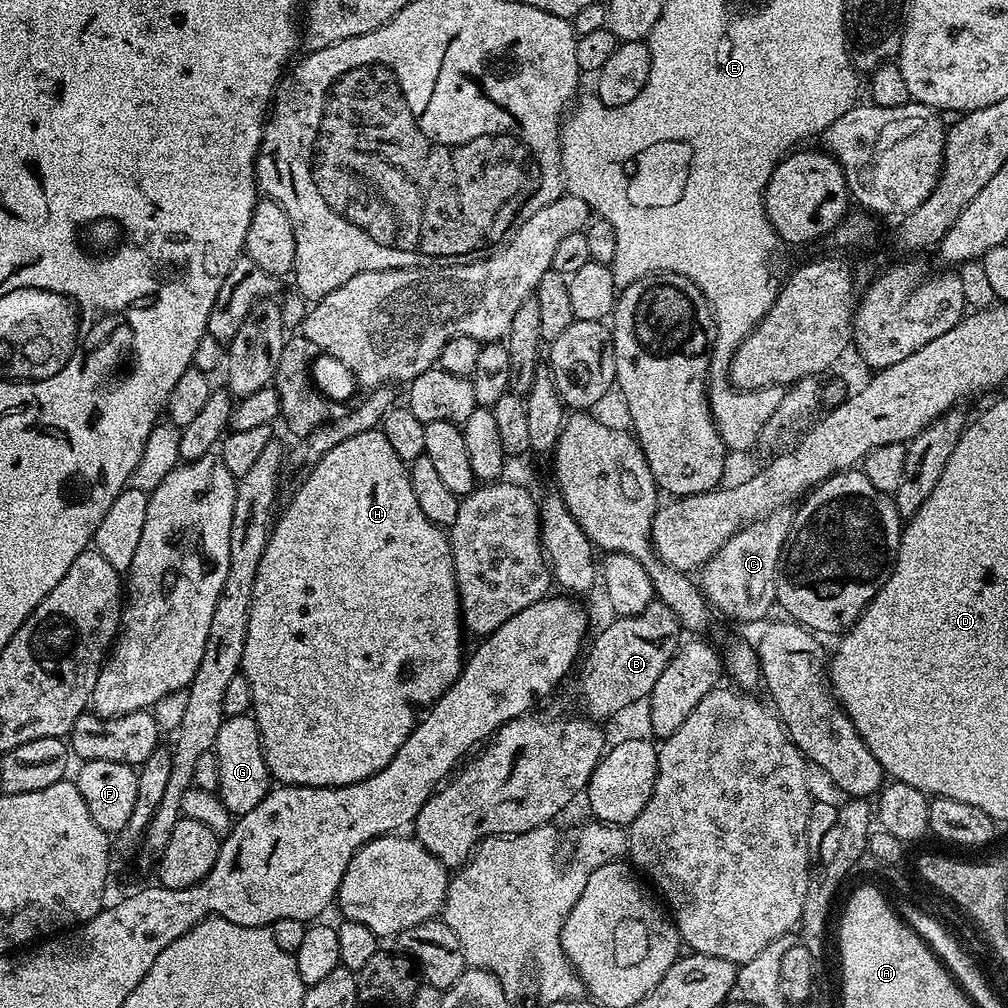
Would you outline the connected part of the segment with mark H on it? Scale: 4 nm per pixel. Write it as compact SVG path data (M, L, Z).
M383 431L359 432L342 442L338 442L338 446L334 446L334 450L330 450L319 462L311 465L310 471L307 473L309 476L301 482L300 489L293 494L292 501L288 504L288 509L284 513L281 511L278 519L273 523L272 535L269 536L268 545L262 554L262 562L258 562L258 578L254 578L254 594L250 602L250 622L246 626L246 646L242 646L240 670L246 678L246 682L250 684L250 690L252 691L252 710L250 715L256 721L260 731L260 741L262 742L262 750L266 758L266 766L271 779L279 782L281 785L293 788L342 788L347 784L358 784L363 780L369 780L371 776L378 774L392 761L394 754L398 754L398 750L406 742L408 735L416 729L418 723L416 711L419 708L421 710L431 708L439 700L440 695L460 677L460 670L466 663L466 648L464 652L464 644L460 641L462 617L460 615L460 595L456 589L456 576L454 574L454 564L452 563L452 541L445 529L440 528L434 522L430 522L430 518L426 518L426 514L422 514L422 509L419 508L418 502L414 498L414 486L410 486L408 470L409 465L405 461L400 460L398 454L394 454L394 449L390 447L390 442L386 442Z

